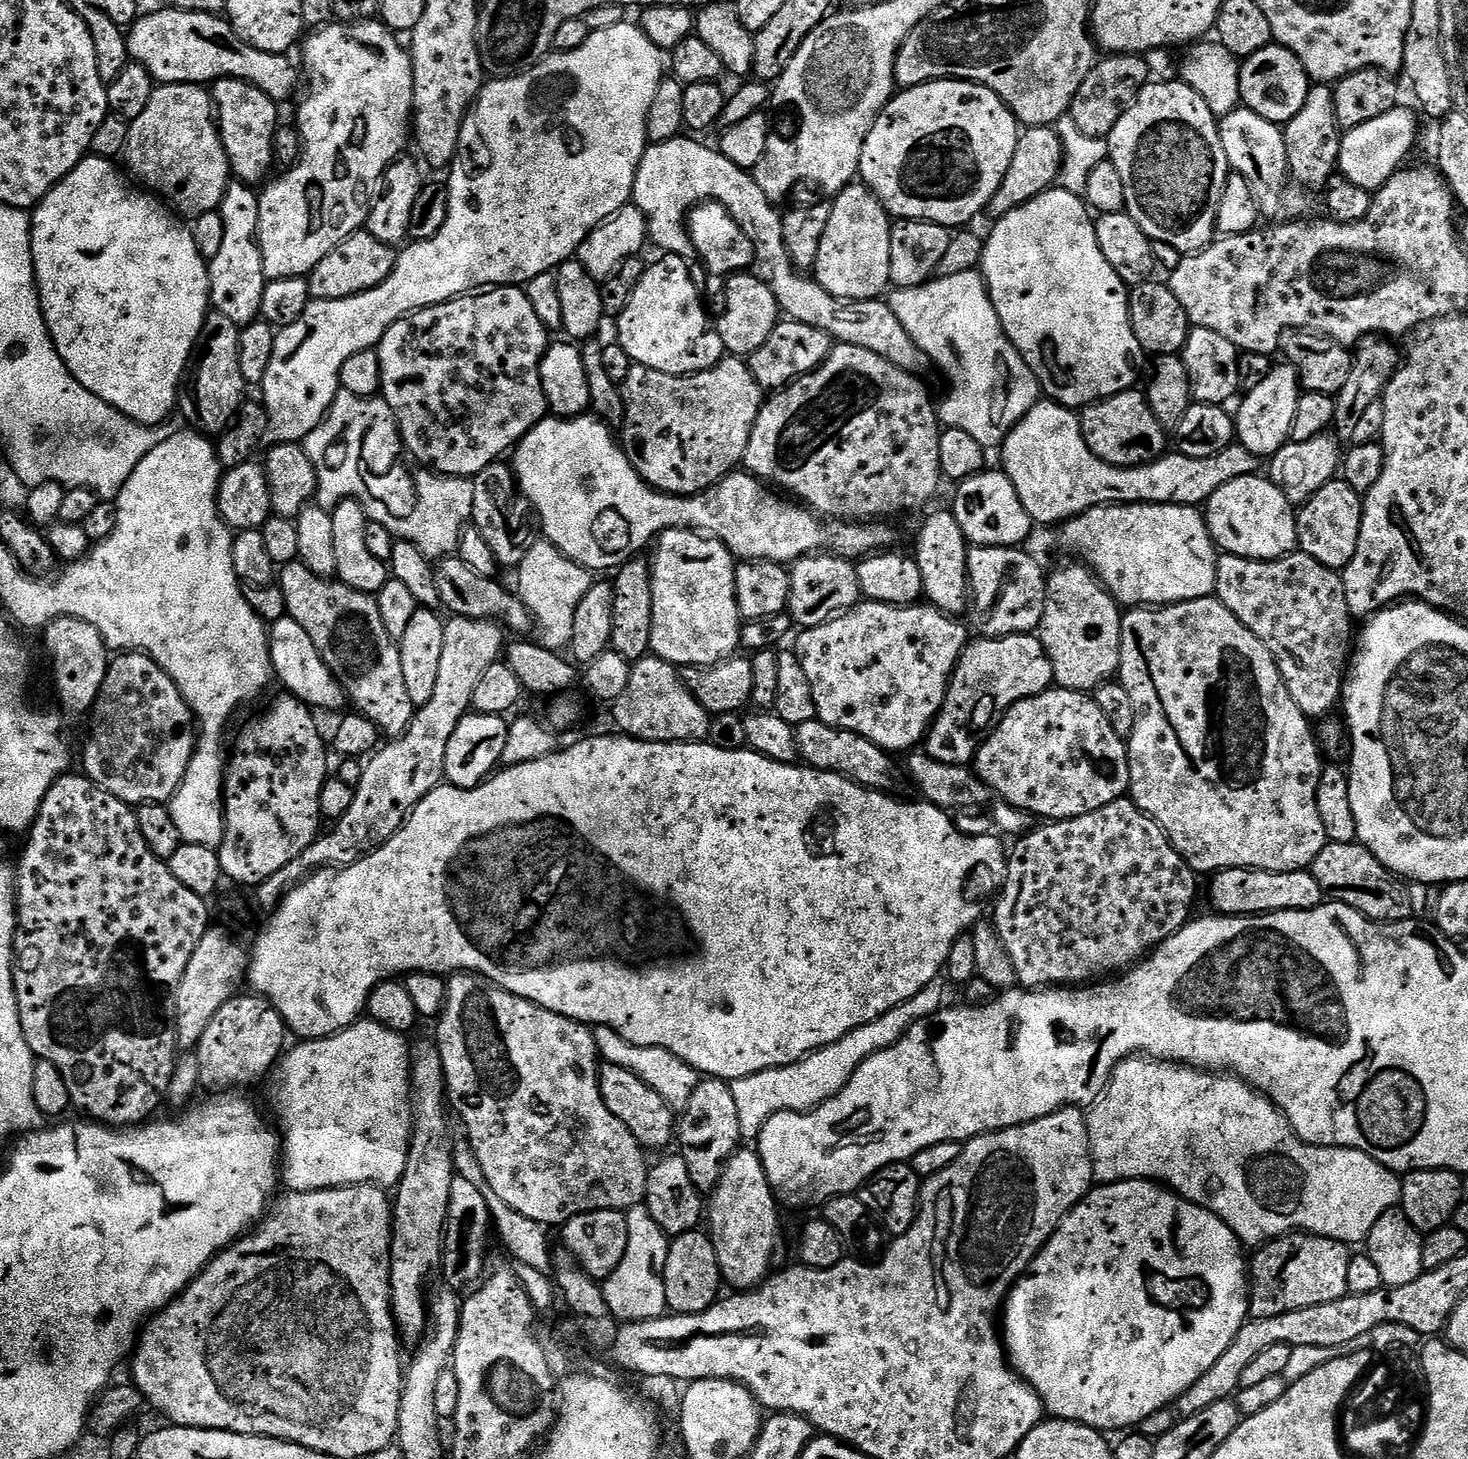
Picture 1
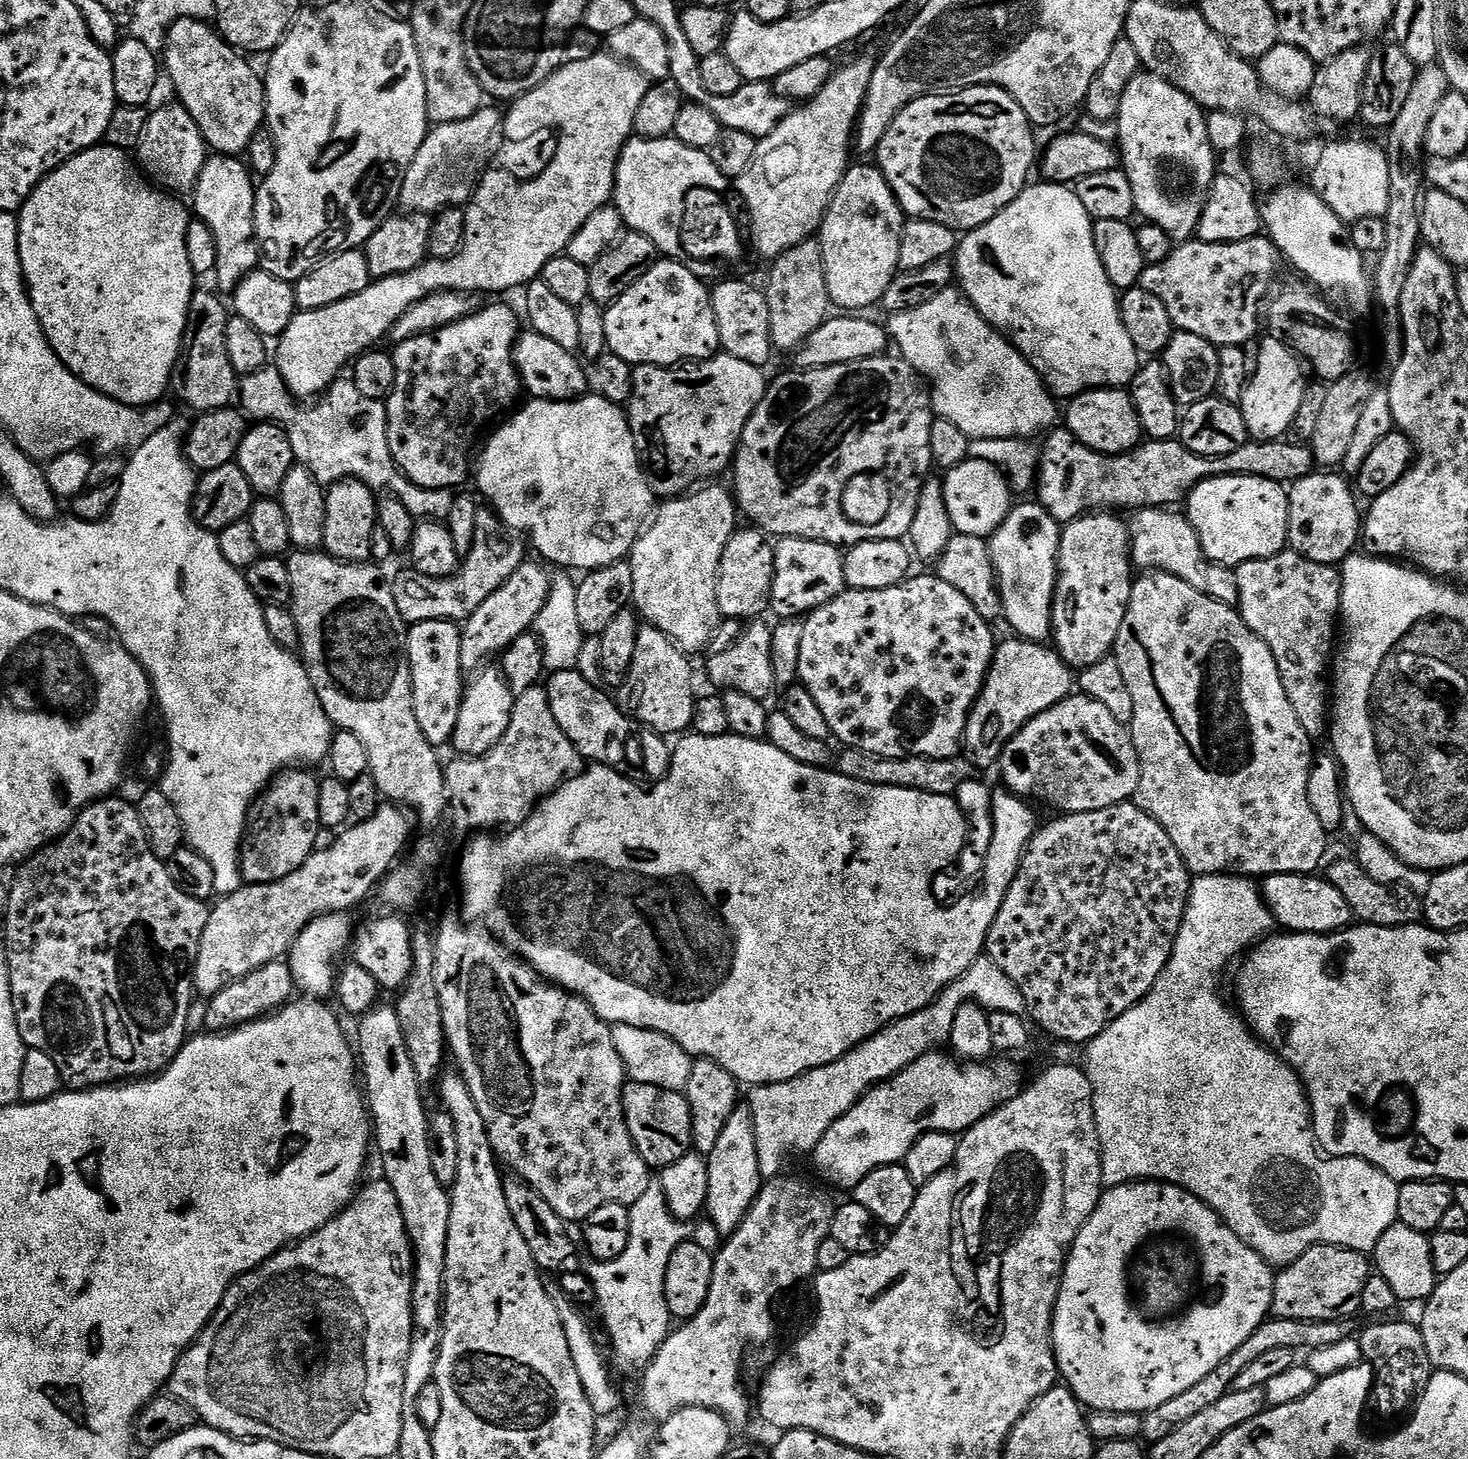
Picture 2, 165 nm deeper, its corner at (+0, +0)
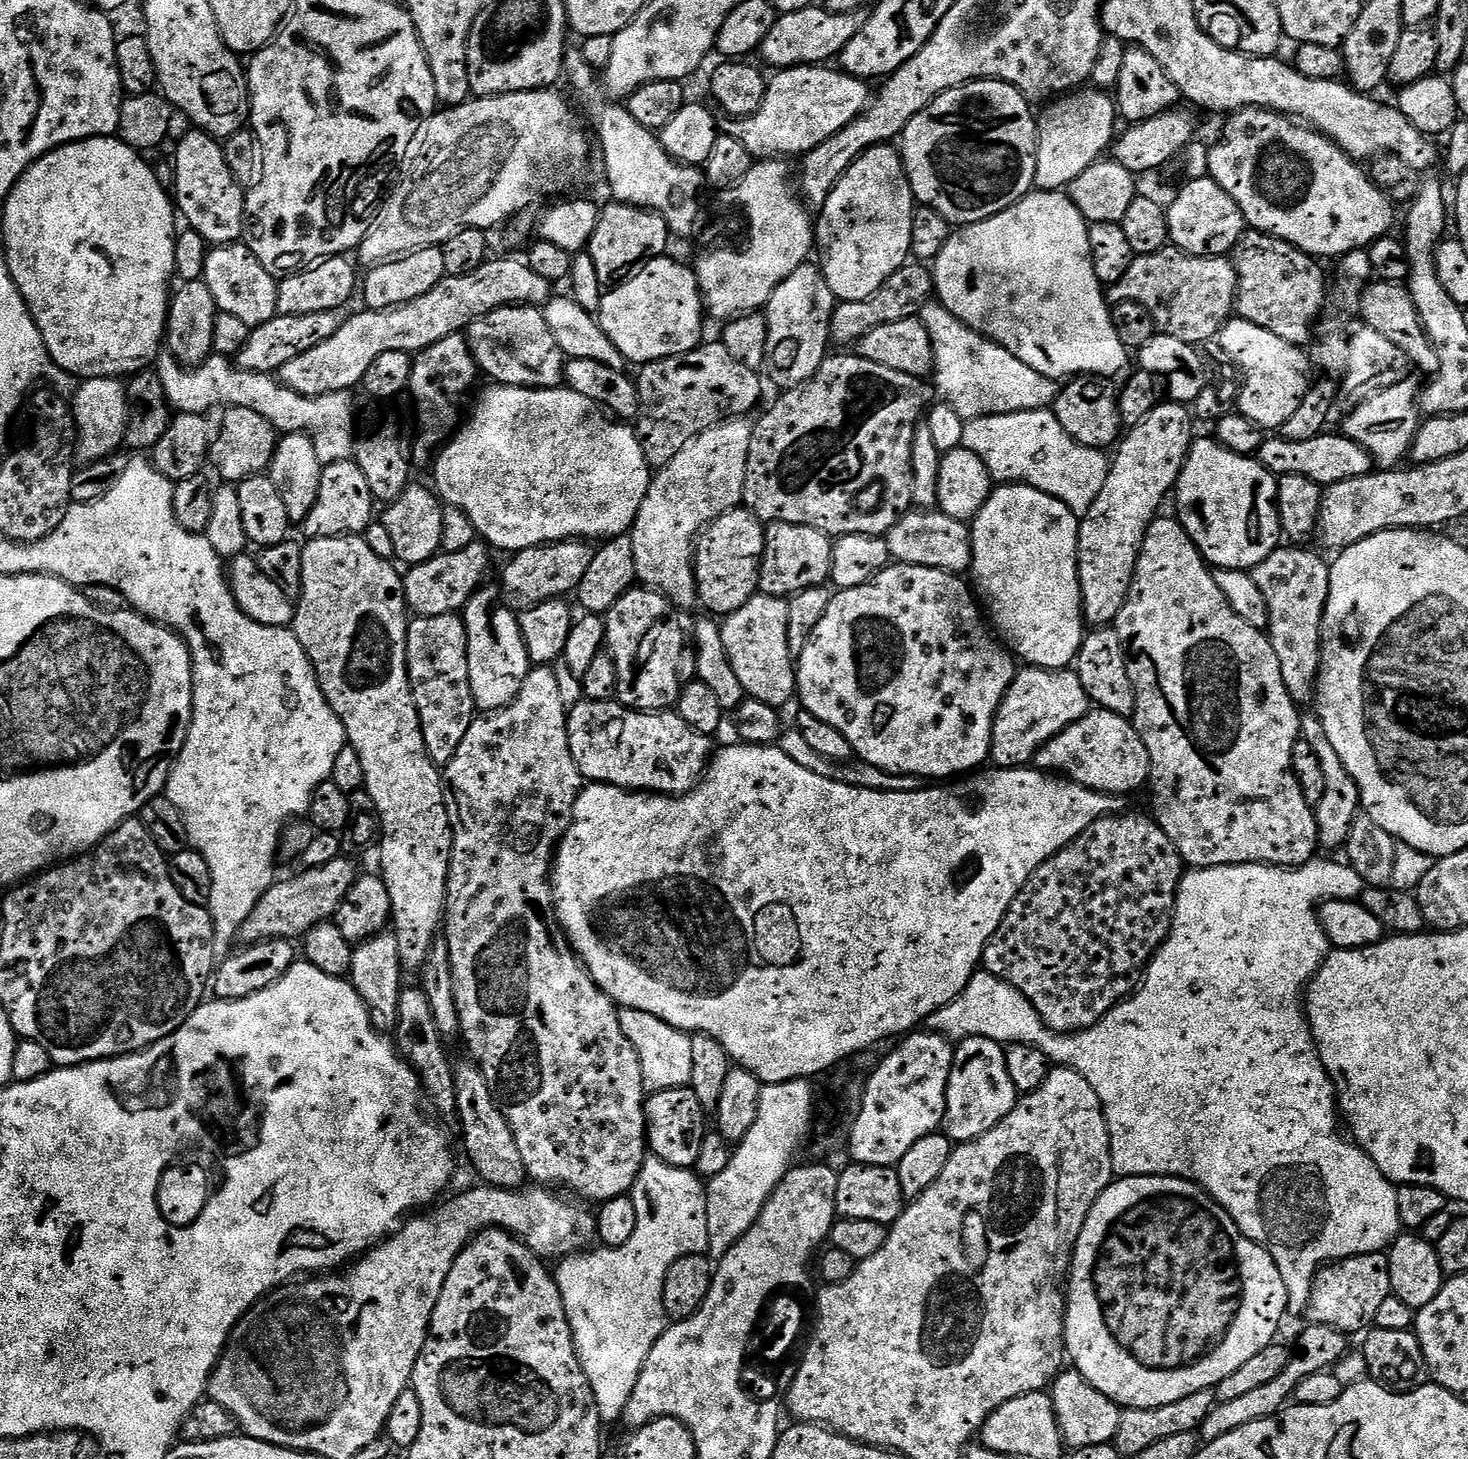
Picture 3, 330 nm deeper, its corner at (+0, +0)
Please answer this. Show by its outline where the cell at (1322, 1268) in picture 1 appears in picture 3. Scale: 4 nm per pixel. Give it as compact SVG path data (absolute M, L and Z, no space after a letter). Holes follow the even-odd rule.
M1384 1252L1337 1260L1317 1272L1308 1299L1306 1320L1309 1325L1321 1324L1345 1334L1363 1333L1375 1325L1378 1310L1390 1295L1390 1262Z

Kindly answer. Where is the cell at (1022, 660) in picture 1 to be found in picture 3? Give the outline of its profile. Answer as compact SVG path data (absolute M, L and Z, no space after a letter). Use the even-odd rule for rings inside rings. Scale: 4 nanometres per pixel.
M1024 666L1010 682L996 711L990 742L990 760L998 768L1026 768L1050 738L1078 722L1090 711L1090 701L1074 670L1053 670Z

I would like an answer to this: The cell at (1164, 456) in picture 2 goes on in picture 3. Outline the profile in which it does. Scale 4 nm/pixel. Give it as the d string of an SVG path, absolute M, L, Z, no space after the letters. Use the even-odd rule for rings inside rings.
M1343 434L1315 436L1306 442L1290 442L1283 438L1275 439L1265 439L1264 443L1260 445L1258 453L1260 463L1273 474L1304 476L1315 484L1331 486L1347 480L1353 480L1359 476L1369 475L1374 468L1369 453Z

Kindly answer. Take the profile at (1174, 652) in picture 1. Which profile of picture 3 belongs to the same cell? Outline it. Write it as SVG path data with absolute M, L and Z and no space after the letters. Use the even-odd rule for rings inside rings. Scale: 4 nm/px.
M1157 518L1149 526L1128 597L1114 621L1114 630L1124 647L1126 670L1130 674L1130 682L1136 695L1136 710L1130 719L1142 742L1146 742L1146 750L1150 754L1151 815L1166 838L1174 842L1180 859L1189 869L1217 868L1231 864L1272 864L1276 868L1301 868L1317 855L1320 848L1313 805L1306 802L1292 772L1292 751L1297 740L1301 739L1301 709L1290 698L1286 682L1282 682L1282 666L1278 666L1278 654L1274 654L1274 646L1268 641L1267 635L1261 629L1250 626L1250 622L1242 622L1242 618L1234 614L1230 602L1226 602L1226 594L1220 589L1220 580L1212 577L1214 572L1208 561L1196 549L1196 543L1188 536L1188 531L1181 526L1179 519L1171 519Z

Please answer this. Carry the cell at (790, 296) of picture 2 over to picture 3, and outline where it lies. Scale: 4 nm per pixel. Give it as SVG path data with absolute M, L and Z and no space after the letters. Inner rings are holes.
M806 262L794 270L794 274L787 276L770 294L766 305L768 317L768 337L766 338L766 358L763 371L780 387L780 390L797 388L804 384L822 366L822 362L829 355L828 344L832 340L832 316L836 312L837 298L830 290L830 282L826 282L824 269L819 263Z

